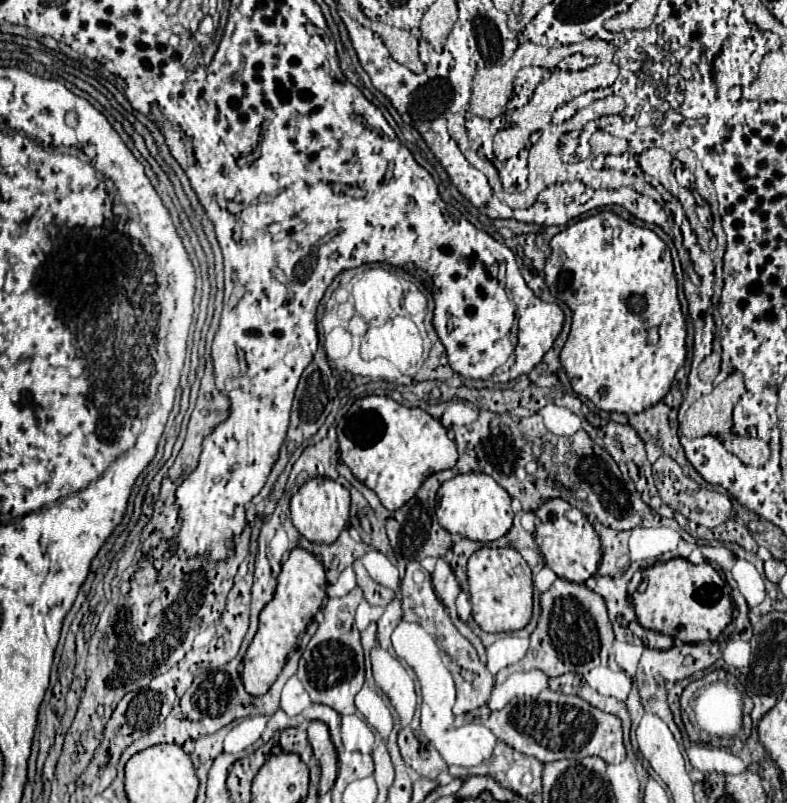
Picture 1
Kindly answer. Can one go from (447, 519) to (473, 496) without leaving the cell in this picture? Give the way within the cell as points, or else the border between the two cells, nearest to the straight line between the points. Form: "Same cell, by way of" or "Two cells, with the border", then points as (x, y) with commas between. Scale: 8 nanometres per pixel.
Same cell, by way of (461, 512)

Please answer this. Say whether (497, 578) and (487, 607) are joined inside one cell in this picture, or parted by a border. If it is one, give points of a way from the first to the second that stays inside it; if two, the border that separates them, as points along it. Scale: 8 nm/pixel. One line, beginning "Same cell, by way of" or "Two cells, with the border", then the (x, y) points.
Same cell, by way of (488, 603)

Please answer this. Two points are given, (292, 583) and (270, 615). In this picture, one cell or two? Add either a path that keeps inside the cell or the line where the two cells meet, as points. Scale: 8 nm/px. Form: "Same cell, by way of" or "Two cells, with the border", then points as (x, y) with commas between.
Same cell, by way of (292, 608)

